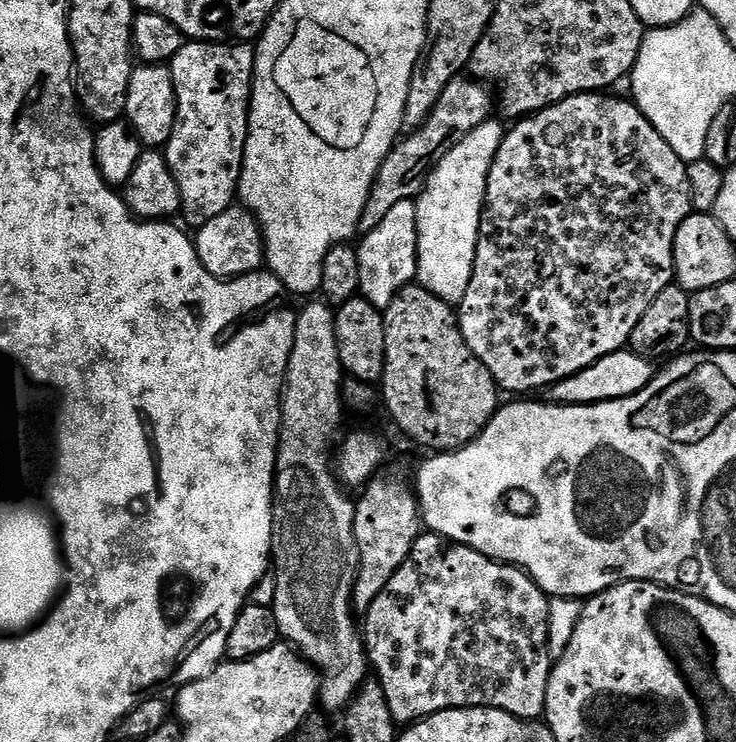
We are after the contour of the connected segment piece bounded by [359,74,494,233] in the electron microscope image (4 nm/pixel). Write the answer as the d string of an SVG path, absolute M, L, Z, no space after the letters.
M464 74L450 82L450 86L442 90L442 98L438 98L438 106L434 106L431 118L421 128L409 131L382 162L368 195L359 231L365 233L374 230L374 226L378 226L378 222L382 222L382 218L398 202L415 201L438 162L442 162L442 158L446 158L446 154L450 154L450 150L454 150L454 146L458 146L458 142L462 142L470 130L478 130L478 126L485 124L493 112L494 92L489 85Z

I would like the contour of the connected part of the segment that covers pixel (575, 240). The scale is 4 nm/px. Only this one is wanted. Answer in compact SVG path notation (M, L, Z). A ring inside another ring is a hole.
M584 92L580 96L571 96L562 102L552 104L549 108L543 108L535 116L527 117L519 121L515 126L509 127L504 141L500 144L498 154L490 166L488 185L484 195L484 212L480 215L480 237L476 247L474 270L470 278L470 286L466 286L466 294L460 299L458 305L458 319L460 321L460 333L466 338L470 350L482 362L482 366L486 366L486 370L490 370L490 374L496 380L497 389L503 390L505 393L507 393L506 391L532 392L535 388L551 389L552 385L562 382L582 370L586 370L594 362L598 362L610 354L621 351L627 345L634 326L638 326L638 318L642 318L642 314L646 314L646 306L650 306L650 302L654 302L654 298L658 298L658 294L662 294L662 290L666 290L666 286L673 283L676 274L676 267L674 266L674 238L678 234L678 226L682 226L684 219L693 213L692 199L690 198L690 182L688 181L688 165L685 164L682 158L678 158L678 154L674 154L674 150L670 150L670 146L666 146L666 138L662 138L662 134L658 134L658 130L654 130L652 123L640 113L639 108L636 107L631 99L619 100L616 96L608 95L612 94Z

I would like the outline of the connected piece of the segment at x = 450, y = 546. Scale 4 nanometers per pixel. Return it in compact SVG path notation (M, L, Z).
M425 531L414 542L406 562L386 582L386 590L374 598L366 615L362 620L362 639L368 654L368 662L375 679L385 691L386 701L389 703L390 714L397 725L408 726L417 720L424 720L433 716L435 712L445 712L447 708L497 708L517 716L519 720L539 721L544 715L546 706L546 686L552 673L554 657L552 649L548 647L548 619L550 618L550 597L532 581L523 568L513 568L510 564L501 564L499 560L492 560L465 544L456 544L453 540L445 540L443 536Z

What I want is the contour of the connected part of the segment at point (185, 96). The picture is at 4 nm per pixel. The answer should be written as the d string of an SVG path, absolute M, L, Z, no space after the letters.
M188 42L170 61L176 91L174 134L166 145L168 169L178 182L180 212L189 229L201 228L233 207L238 196L256 50L248 42Z

